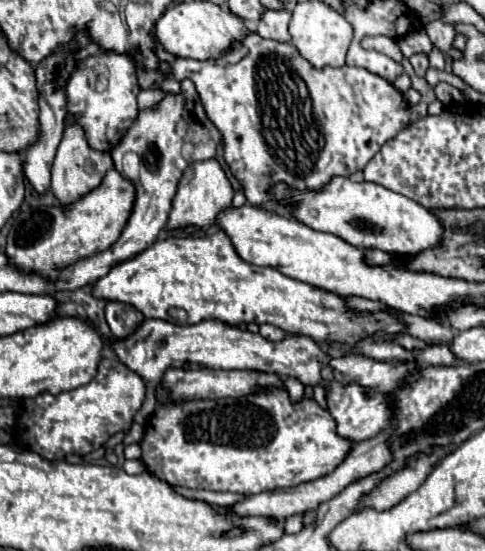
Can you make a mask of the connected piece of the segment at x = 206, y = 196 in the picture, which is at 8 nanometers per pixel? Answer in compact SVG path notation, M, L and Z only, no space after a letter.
M208 159L208 161L194 161L190 163L190 167L184 171L180 183L178 183L178 193L172 201L172 211L168 217L168 225L166 231L184 231L188 227L196 227L202 231L208 231L216 225L216 217L224 211L232 207L232 185L228 181L228 177L224 175L222 167L218 165L216 159Z

